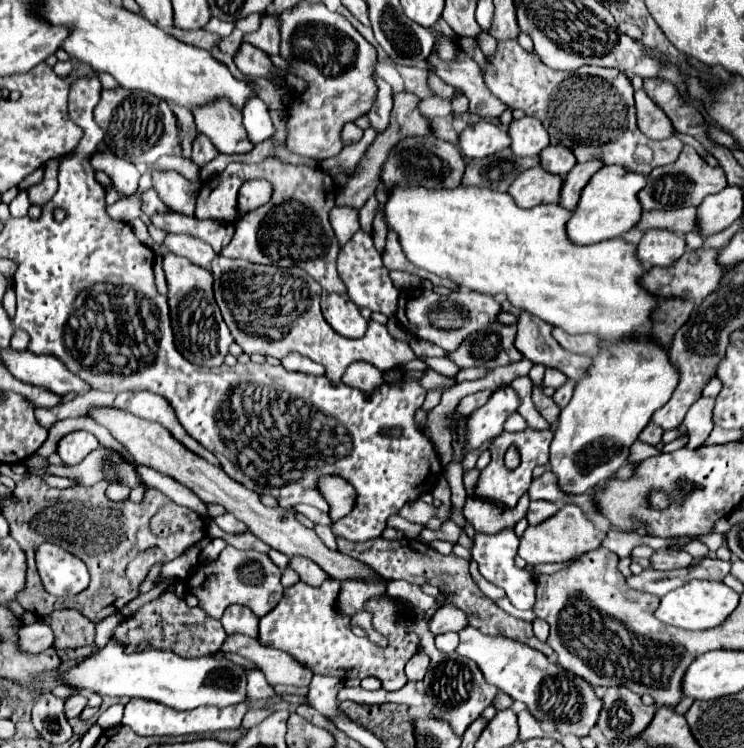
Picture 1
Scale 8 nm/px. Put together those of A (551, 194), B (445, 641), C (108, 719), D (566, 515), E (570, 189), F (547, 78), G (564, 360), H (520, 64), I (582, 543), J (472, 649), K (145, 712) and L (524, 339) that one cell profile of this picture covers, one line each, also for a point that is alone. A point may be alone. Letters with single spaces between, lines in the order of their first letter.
A
B
C
D I
E
F H
G L
J
K

